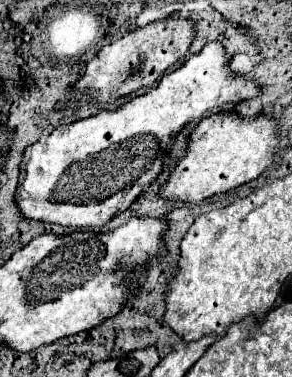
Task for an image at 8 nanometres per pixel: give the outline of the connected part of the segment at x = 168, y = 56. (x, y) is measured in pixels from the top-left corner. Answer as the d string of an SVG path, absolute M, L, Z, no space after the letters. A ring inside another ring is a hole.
M170 16L166 20L158 20L148 26L136 28L128 32L124 38L104 46L88 62L84 76L78 80L76 86L80 90L90 90L100 102L130 94L142 86L152 86L162 74L166 74L188 52L192 38L194 38L192 22L178 16Z

